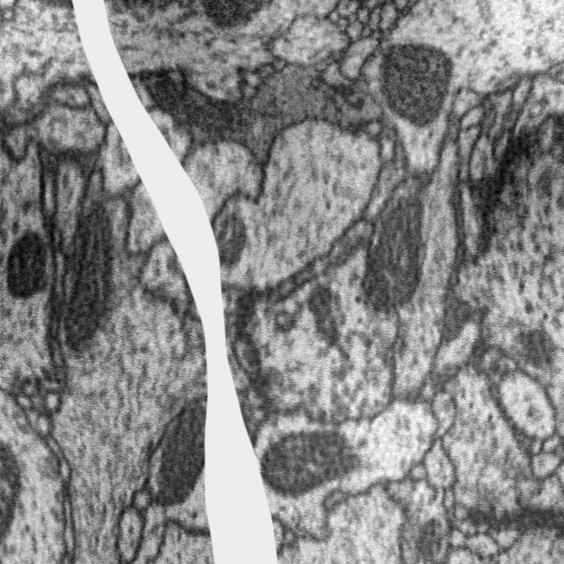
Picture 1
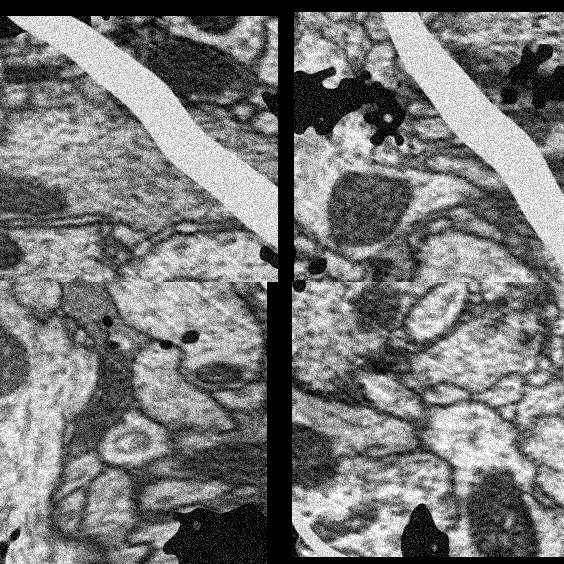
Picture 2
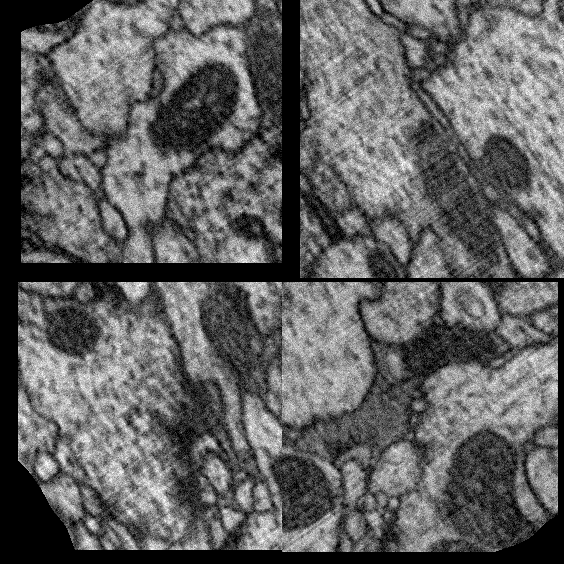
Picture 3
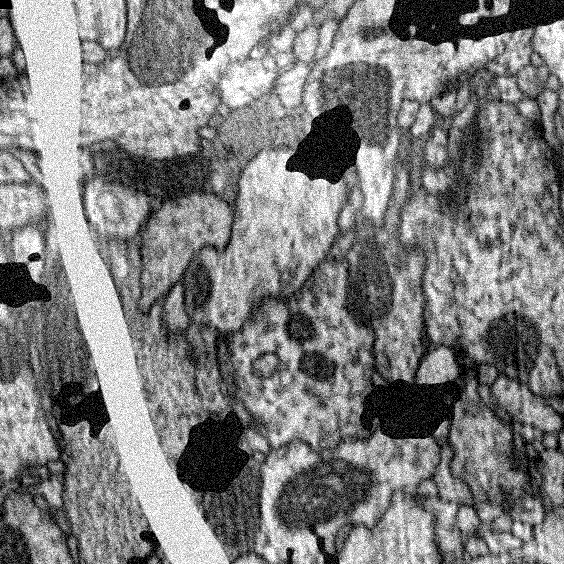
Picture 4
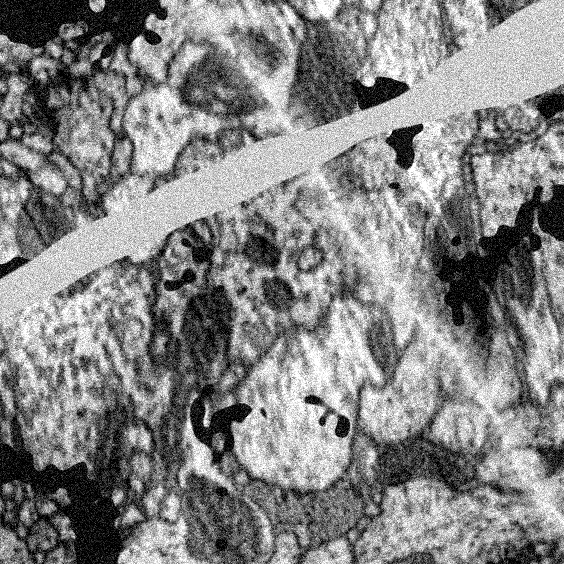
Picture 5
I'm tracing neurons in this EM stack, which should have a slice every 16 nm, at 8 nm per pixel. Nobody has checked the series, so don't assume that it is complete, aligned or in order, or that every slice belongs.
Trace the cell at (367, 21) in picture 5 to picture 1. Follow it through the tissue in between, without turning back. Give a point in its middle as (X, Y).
(142, 498)

